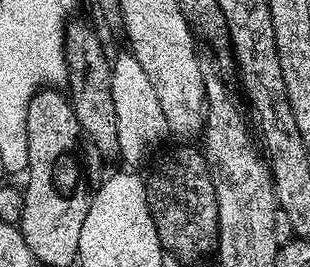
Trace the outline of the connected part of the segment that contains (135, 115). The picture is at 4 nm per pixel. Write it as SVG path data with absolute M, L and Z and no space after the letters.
M123 50L124 52L120 53L117 57L113 57L112 63L112 78L111 78L111 97L114 101L114 108L115 108L115 116L116 116L116 125L118 126L118 142L119 142L119 157L123 158L123 160L128 163L125 165L128 166L136 166L132 164L140 163L169 133L169 126L166 122L166 116L162 111L161 102L158 101L158 96L154 91L154 86L150 83L150 78L146 75L146 70L142 69L142 66L139 65L138 60L134 58L131 51Z

